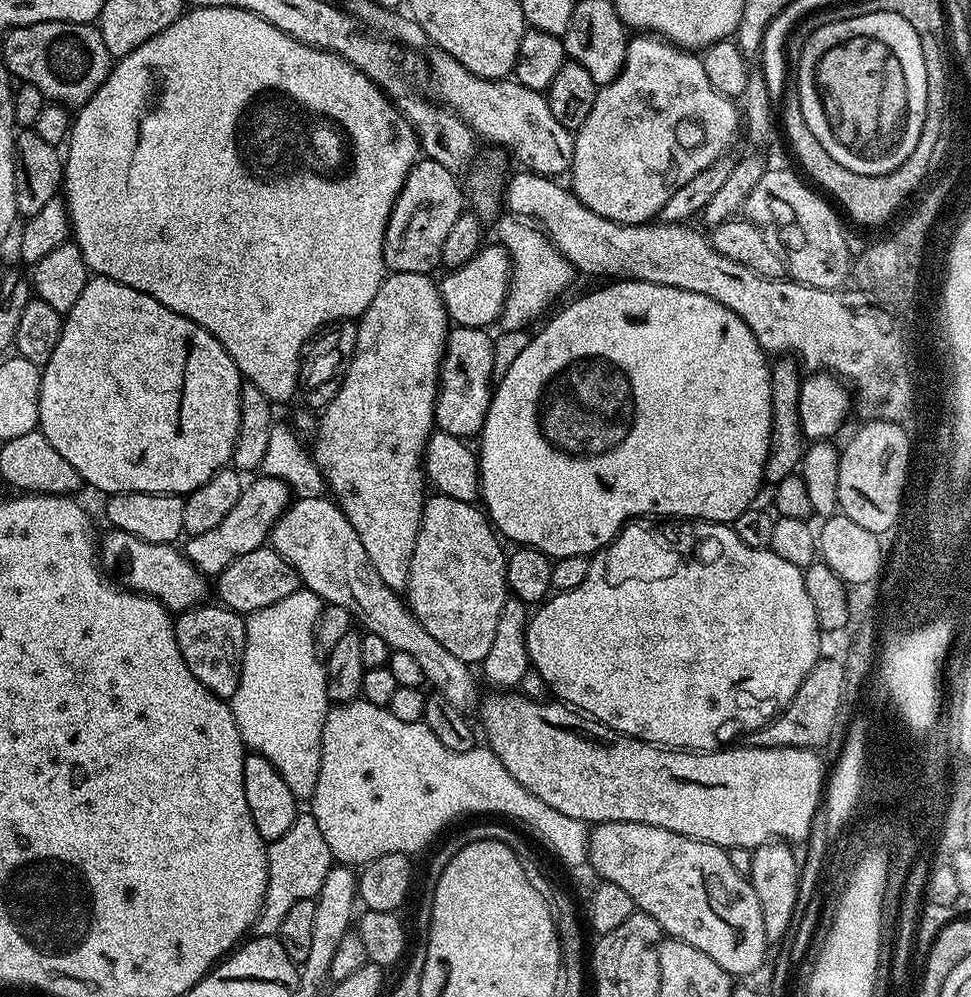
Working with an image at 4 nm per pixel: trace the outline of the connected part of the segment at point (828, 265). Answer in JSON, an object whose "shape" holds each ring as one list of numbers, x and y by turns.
{"shape":[[776,168,773,172,772,169,766,170,762,178,758,178,758,184,750,190,742,209,743,215,765,230,776,228,786,257,787,275,797,284,805,284,811,288,839,289,843,285,840,283,850,276,848,240,840,225,841,217,837,209,815,187,809,186,793,172,787,172,784,168]]}

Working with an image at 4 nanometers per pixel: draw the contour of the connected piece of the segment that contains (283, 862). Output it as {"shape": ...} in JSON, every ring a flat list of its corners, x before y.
{"shape":[[310,812,297,813,295,824,282,836,267,845,268,884,263,900,261,916,253,925,253,933,258,936,276,936,283,918,295,903,315,899,326,880,326,875,334,866,332,851,318,829,317,820]]}

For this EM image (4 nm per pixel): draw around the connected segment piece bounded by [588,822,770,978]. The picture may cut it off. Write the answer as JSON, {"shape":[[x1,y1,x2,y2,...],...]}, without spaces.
{"shape":[[606,822,605,824,595,825,588,833,588,864,590,868,593,868,600,875,599,879,601,881,614,886,622,886,622,890,626,890,626,894,630,894,630,898,636,903,637,909,650,914,650,918,657,920,661,929,671,939,681,940,690,946,694,946,697,950,702,950,702,954,707,954,710,958,714,958,714,962,718,962,718,966,722,966,722,970,726,970,729,976,739,978,739,976,748,976,751,972,756,972,763,966,764,955,768,952,770,941,762,922,762,906,758,902,758,894,754,890,751,879,745,873,743,876,732,865,732,860,728,856,731,855,717,844,691,840,688,836,674,834,670,830,662,830,658,826,646,826,642,822]]}

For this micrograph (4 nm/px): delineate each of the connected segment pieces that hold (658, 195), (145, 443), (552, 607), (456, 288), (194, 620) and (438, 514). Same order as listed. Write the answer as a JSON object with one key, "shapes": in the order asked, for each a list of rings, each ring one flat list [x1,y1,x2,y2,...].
{"shapes":[[[655,34,633,35,629,39,626,62,622,66,618,78,614,78,614,82,603,85,597,91,594,106,590,110,590,114,586,114,586,122,582,122,582,126,575,129,570,169,570,177,572,176,571,192,587,208,594,210,594,214,598,214,607,220,613,220,615,224,646,224,655,221,661,210,666,206,666,198,670,198,670,194,674,194,674,190,686,186,686,182,690,182,690,178,694,178,694,174,706,170,706,166,710,166,714,161,721,159,727,153,724,151,735,142,736,135,741,135,742,112,737,105,735,108,732,104,735,103,729,97,722,95,718,90,714,90,714,86,710,86,710,78,706,78,703,59,695,51,677,48,675,44,670,44,667,40]],[[93,275,86,282,82,294,78,294,78,302,64,316,62,338,58,338,58,346,54,346,54,354,50,354,50,362,42,366,40,373,40,423,39,431,44,437,78,470,81,481,103,494,113,492,161,492,167,496,185,497,198,490,216,472,229,467,232,451,238,438,240,425,240,386,242,377,238,366,230,358,230,354,202,326,198,326,190,318,162,306,150,294,142,294,142,290,134,290,108,276]],[[681,519,679,522,629,522,620,529,620,533,608,543,608,547,595,553,590,559,590,570,586,573,586,578,582,582,582,586,578,586,574,590,566,590,565,592,556,592,549,595,531,613,528,621,528,633,526,634,526,650,528,651,528,662,530,668,537,671,538,674,546,682,549,693,557,701,563,702,570,708,584,713,585,716,597,720,600,724,605,724,608,728,621,732,624,736,633,736,636,740,644,740,647,744,655,744,673,750,691,750,694,752,710,752,713,750,723,749,725,746,731,745,739,738,743,732,755,734,760,731,766,724,772,723,784,708,794,698,794,694,798,694,798,686,802,686,802,682,806,678,806,674,810,674,810,670,816,665,816,661,821,659,820,639,822,633,818,626,818,618,814,614,814,605,810,603,810,594,806,594,806,582,804,581,804,573,798,566,790,566,790,562,778,558,778,554,774,554,771,548,755,548,754,546,746,546,746,542,742,542,742,538,738,538,736,531,726,524,711,524,709,520,689,520]],[[493,244,481,247,480,252,474,256,468,263,449,271,444,280,441,279,441,296,444,304,447,306,449,319,459,327,467,328,486,328,488,324,494,324,504,308,505,298,508,296,508,284,511,280,511,260,508,252,503,245]],[[211,603,188,608,175,617,176,641,186,666,190,666,190,674,194,674,194,678,198,678,198,682,202,682,202,686,206,686,206,690,213,692,218,699,228,702,234,690,238,690,242,674,246,646,245,617,231,608]],[[439,494,429,495,425,499,414,554,410,558,410,578,406,589,406,603,430,638,442,642,454,658,462,658,462,662,470,666,479,665,486,654,490,654,494,633,498,630,498,618,502,618,502,606,510,598,505,545,487,515,476,507,475,503,467,504,458,498]]]}

